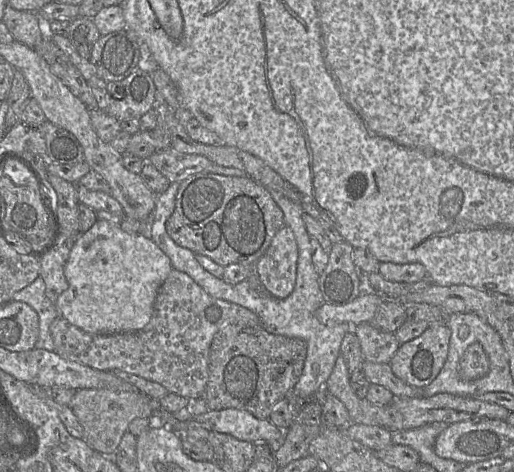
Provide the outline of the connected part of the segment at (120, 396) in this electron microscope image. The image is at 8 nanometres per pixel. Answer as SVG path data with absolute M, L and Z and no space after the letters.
M79 389L68 405L84 429L83 439L103 456L112 456L117 450L128 425L136 418L151 418L159 408L158 400L152 400L141 391L111 391L107 389Z

